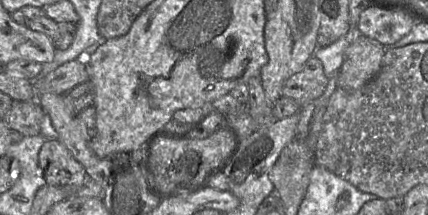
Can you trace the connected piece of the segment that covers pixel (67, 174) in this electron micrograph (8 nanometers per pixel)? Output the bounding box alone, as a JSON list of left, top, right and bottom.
[39,139,91,197]

